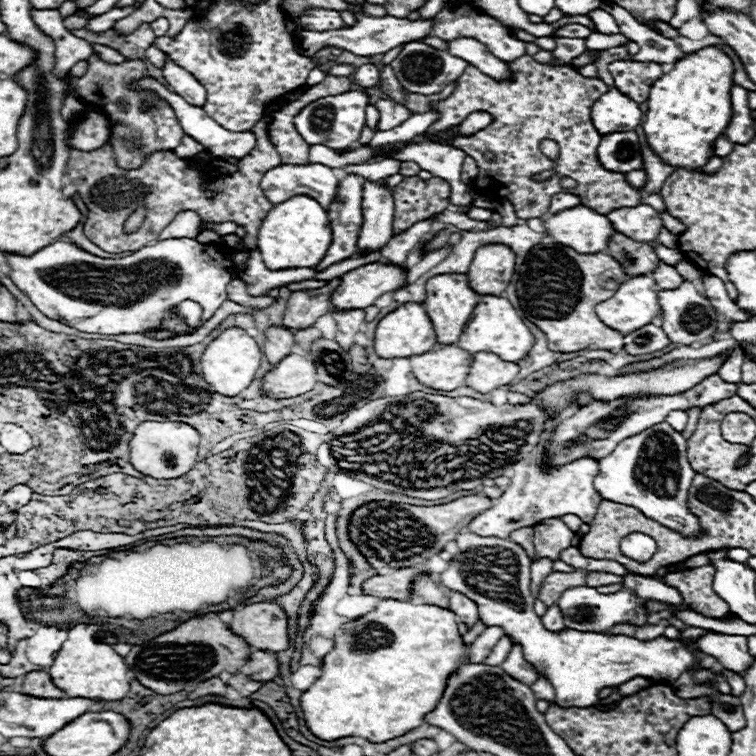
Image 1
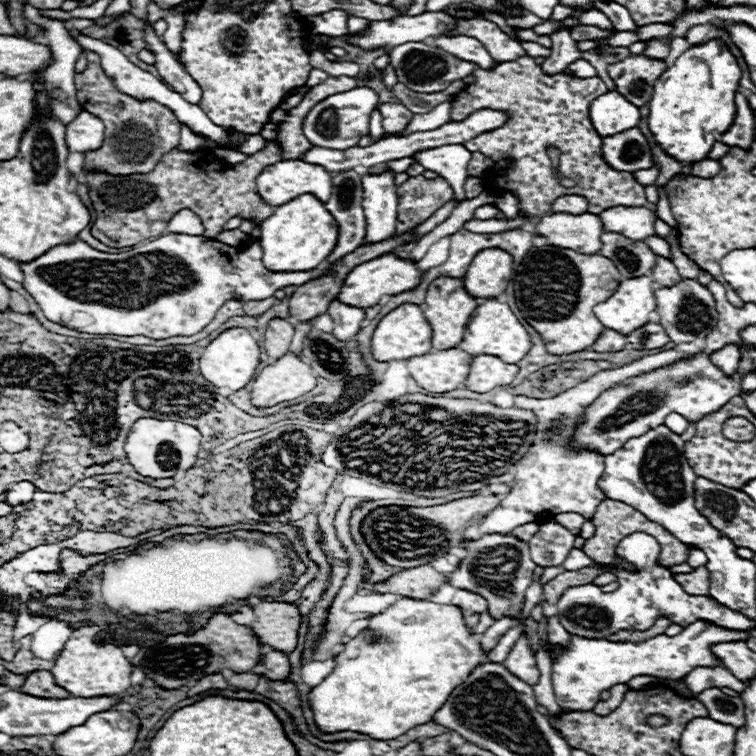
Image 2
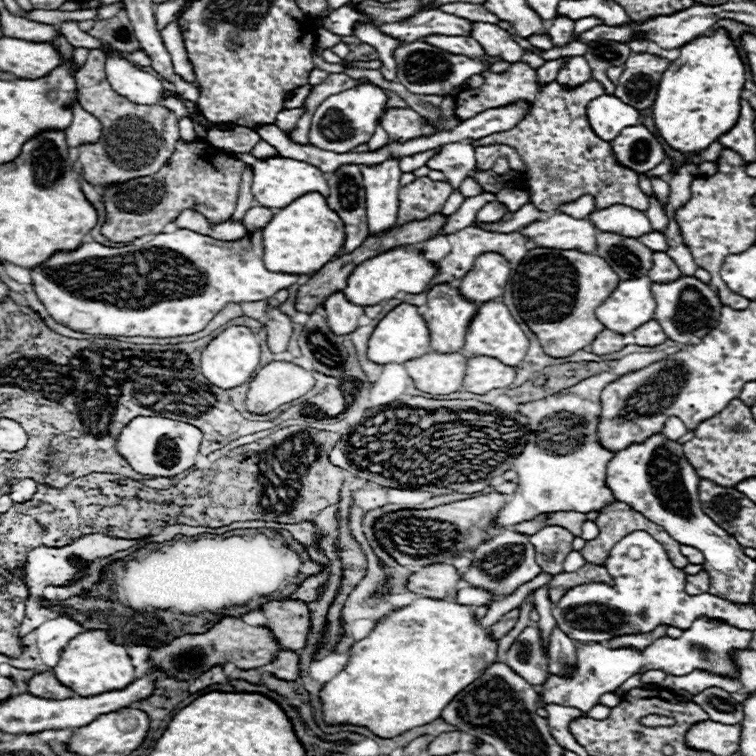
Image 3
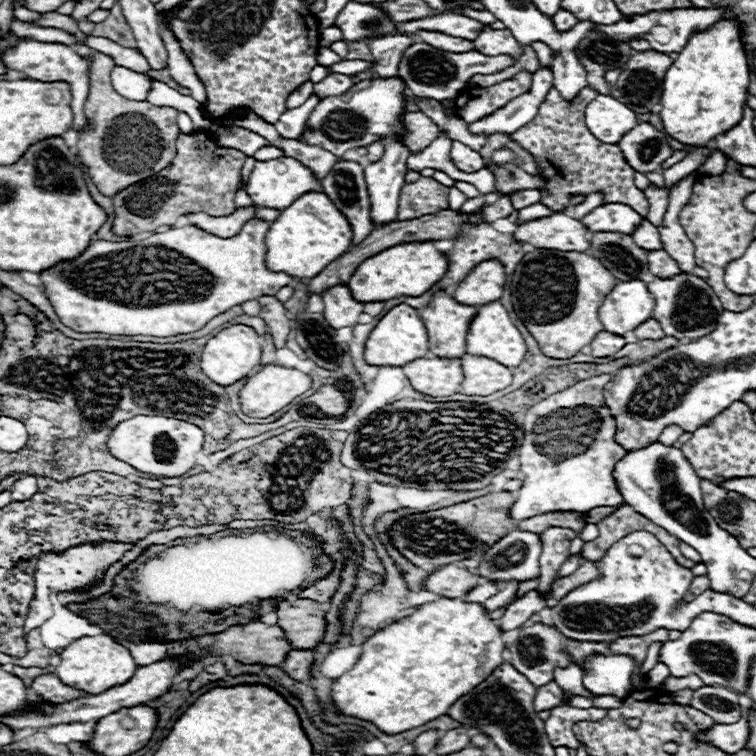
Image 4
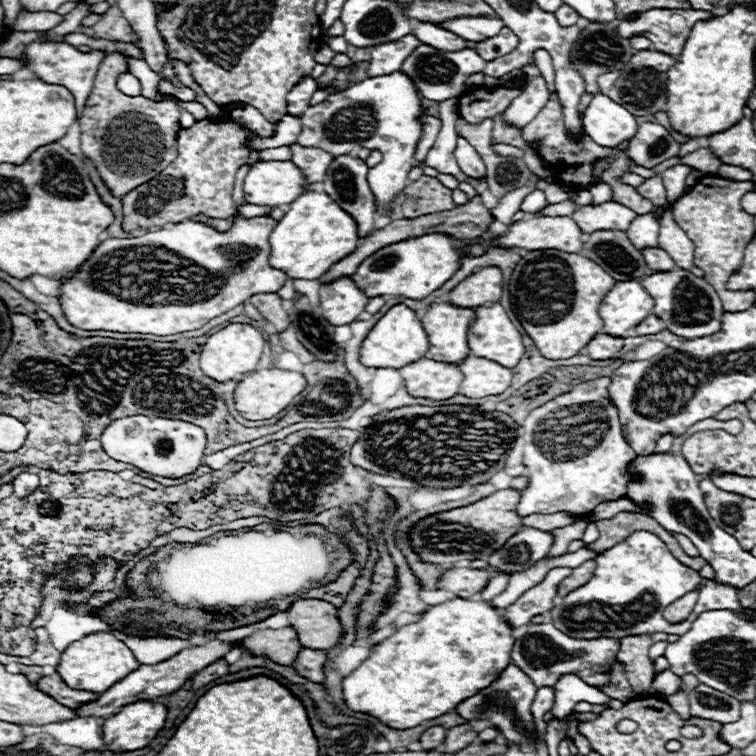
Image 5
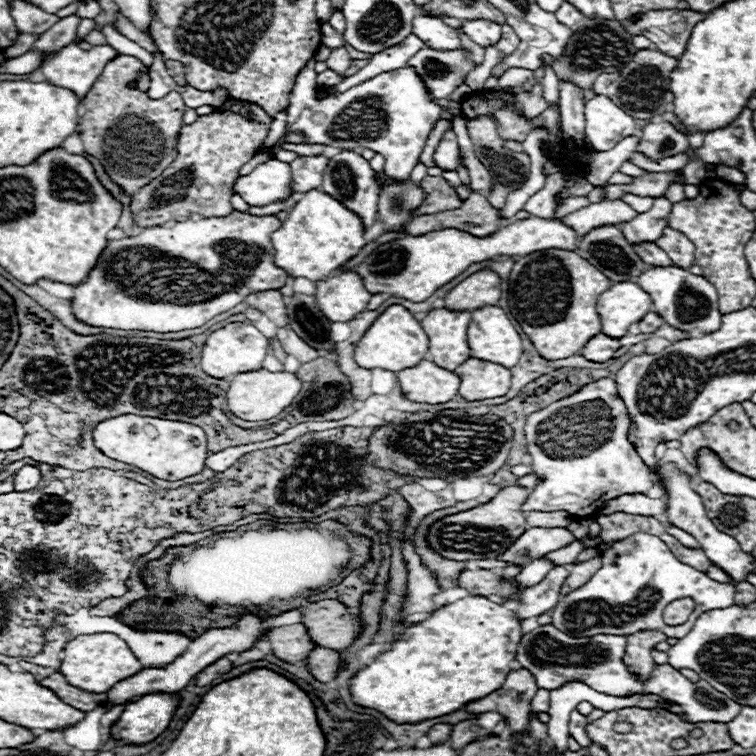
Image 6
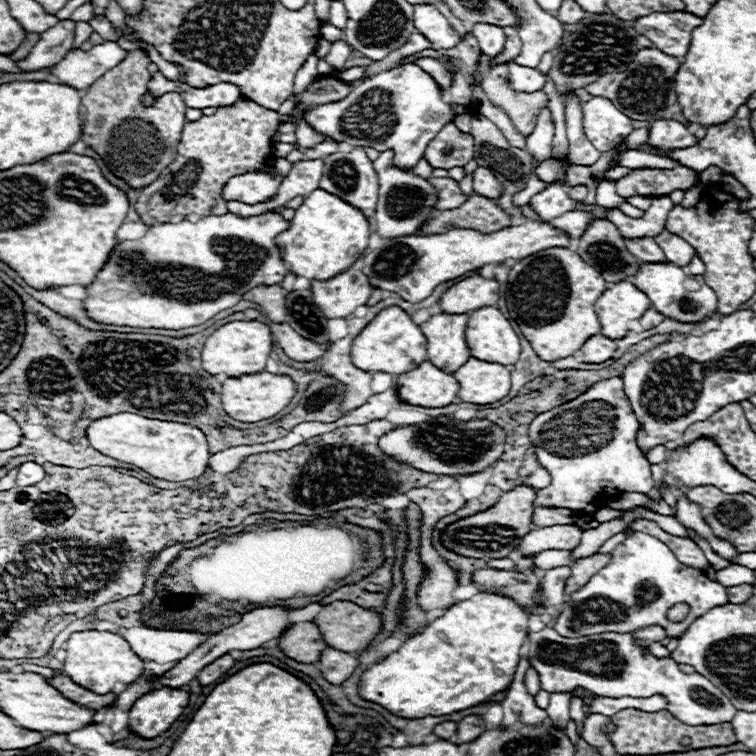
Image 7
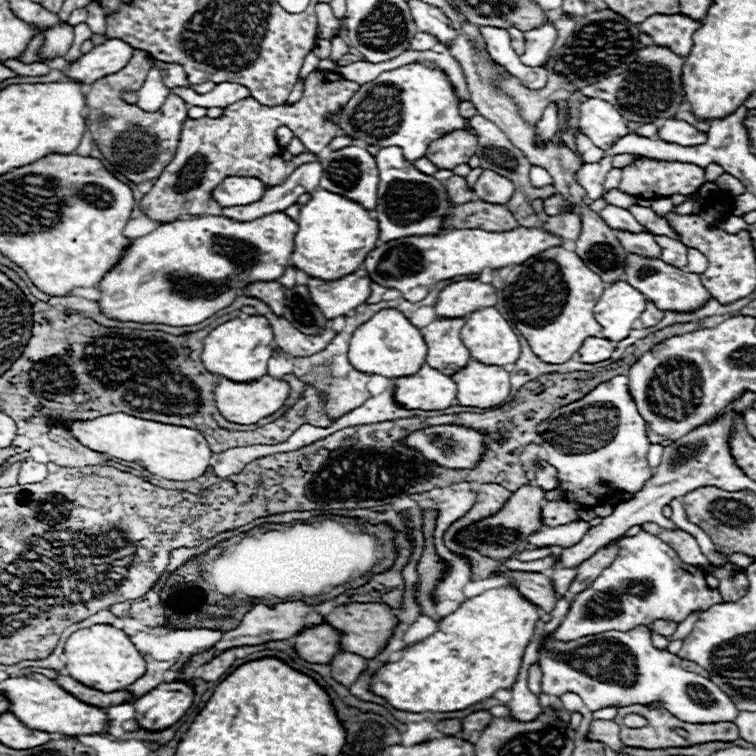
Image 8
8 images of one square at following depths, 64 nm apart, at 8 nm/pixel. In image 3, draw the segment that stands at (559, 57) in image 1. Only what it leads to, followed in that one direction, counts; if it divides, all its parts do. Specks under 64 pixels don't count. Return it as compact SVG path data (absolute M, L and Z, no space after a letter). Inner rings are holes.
M556 16L552 20L552 26L548 28L548 34L552 36L554 46L564 46L570 42L570 36L574 32L574 20L566 18L566 16ZM560 58L560 60L550 60L550 62L546 62L544 66L540 66L540 68L536 70L536 80L538 80L538 84L544 86L544 84L550 84L552 80L556 80L556 74L558 74L562 62L564 62L564 58Z

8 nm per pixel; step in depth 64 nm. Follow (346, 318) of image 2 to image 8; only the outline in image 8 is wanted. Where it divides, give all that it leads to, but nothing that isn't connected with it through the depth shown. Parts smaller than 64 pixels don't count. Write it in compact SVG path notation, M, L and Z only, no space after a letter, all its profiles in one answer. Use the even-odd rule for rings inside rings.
M366 270L344 276L344 280L316 280L308 276L308 290L322 314L332 320L336 316L346 316L356 306L364 304L370 296L370 276Z

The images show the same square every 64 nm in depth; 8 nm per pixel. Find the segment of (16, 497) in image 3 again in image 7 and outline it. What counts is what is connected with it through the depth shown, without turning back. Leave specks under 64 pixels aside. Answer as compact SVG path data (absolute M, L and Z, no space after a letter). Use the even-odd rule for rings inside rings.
M24 462L20 468L18 468L18 478L16 478L16 484L18 486L32 486L36 482L40 482L44 478L44 468L36 462Z

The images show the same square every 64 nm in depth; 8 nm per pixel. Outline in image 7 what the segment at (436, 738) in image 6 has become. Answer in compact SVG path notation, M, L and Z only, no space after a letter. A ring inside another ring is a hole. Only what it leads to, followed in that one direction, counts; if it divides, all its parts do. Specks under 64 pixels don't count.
M442 722L434 728L434 734L438 734L442 740L448 740L456 734L456 730L458 730L458 722Z

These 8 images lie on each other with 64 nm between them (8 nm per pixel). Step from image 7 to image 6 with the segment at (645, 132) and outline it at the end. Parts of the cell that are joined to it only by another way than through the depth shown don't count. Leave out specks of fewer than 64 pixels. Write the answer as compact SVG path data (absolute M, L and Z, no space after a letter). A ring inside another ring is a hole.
M628 136L622 142L618 142L608 152L598 152L594 162L586 166L586 180L594 186L604 184L628 158L632 152L636 152L638 136Z

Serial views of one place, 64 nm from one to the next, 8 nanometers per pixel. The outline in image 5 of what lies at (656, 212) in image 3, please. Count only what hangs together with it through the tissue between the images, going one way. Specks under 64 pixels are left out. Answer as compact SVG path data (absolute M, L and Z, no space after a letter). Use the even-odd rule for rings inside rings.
M662 176L646 178L636 190L640 192L640 196L652 200L654 206L660 206L660 204L666 202L666 190L664 190L664 180L662 180Z

